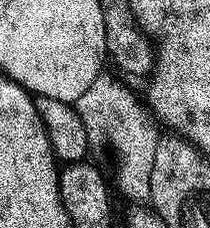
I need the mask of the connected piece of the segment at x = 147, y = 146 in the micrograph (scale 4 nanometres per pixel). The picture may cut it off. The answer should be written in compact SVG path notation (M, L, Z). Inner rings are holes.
M108 70L101 71L74 107L86 126L89 141L107 139L110 142L120 160L118 186L125 198L131 201L131 205L147 207L151 203L150 175L160 128L143 99L139 99L133 90L120 80L122 78L119 75L116 76L108 73Z

